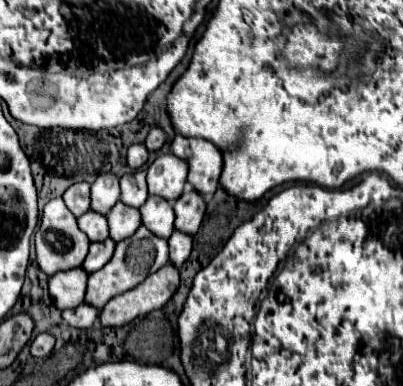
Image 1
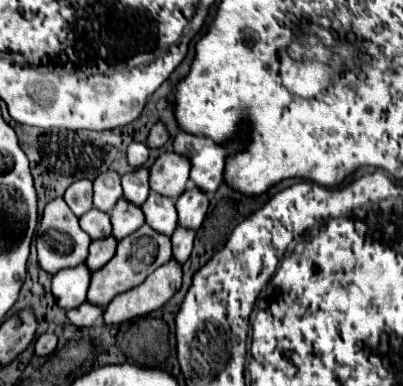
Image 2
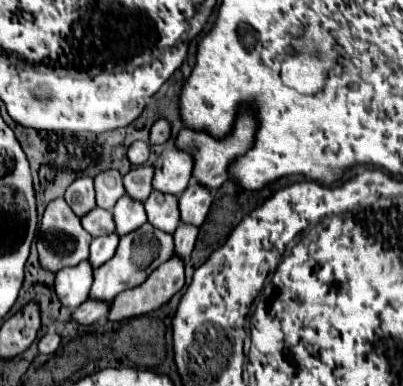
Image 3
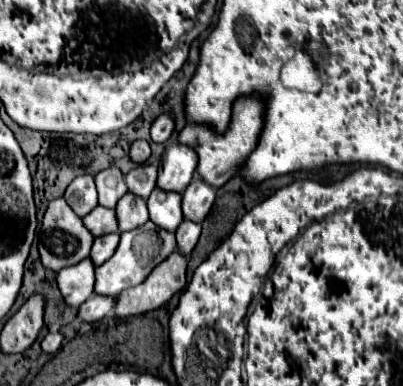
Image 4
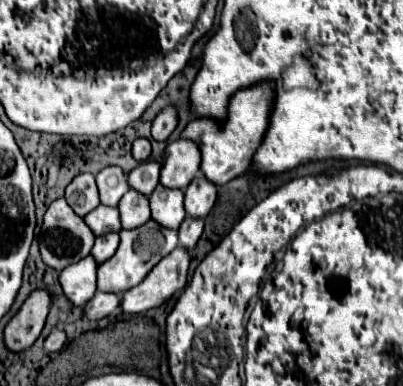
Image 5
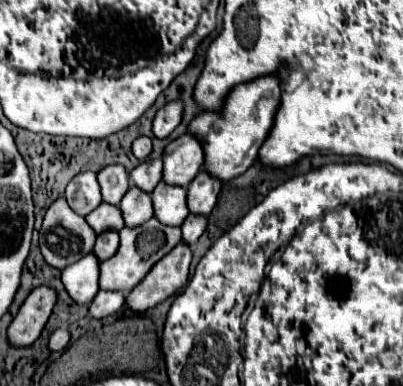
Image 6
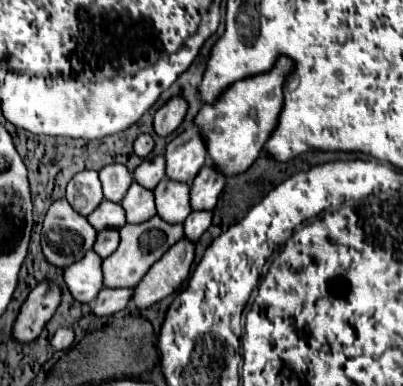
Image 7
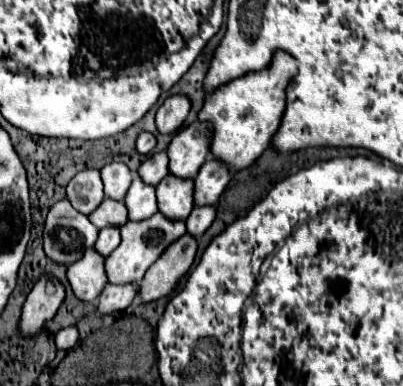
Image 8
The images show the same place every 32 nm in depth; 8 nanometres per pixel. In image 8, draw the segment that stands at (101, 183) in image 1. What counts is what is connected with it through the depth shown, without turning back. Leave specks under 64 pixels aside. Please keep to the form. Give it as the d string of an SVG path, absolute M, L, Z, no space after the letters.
M112 162L100 170L102 182L104 182L104 194L112 200L124 200L130 184L132 184L132 172L126 164Z

